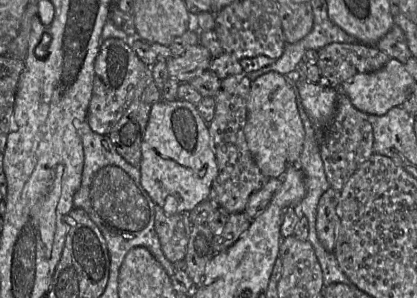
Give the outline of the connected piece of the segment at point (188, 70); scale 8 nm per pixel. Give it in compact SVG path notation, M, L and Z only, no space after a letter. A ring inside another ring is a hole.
M198 43L190 46L180 56L165 58L170 78L179 82L189 82L207 69L212 59L209 51Z

